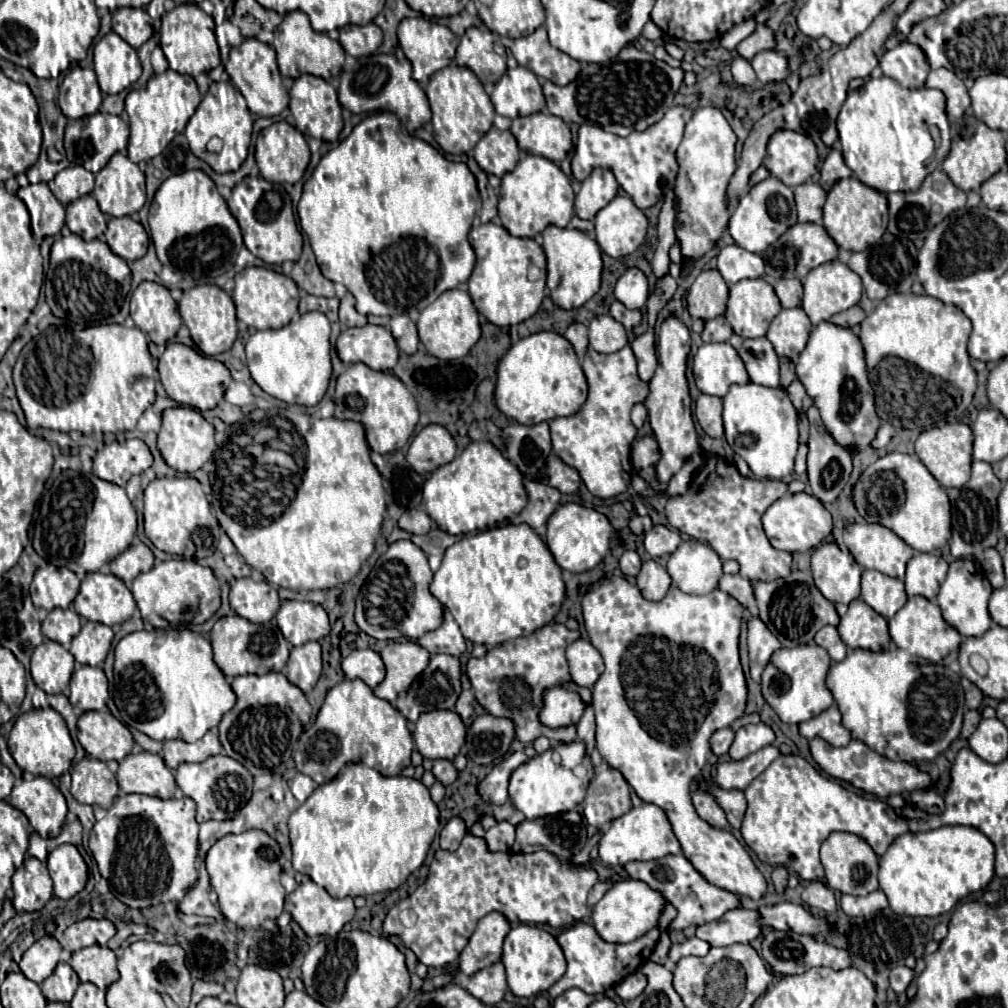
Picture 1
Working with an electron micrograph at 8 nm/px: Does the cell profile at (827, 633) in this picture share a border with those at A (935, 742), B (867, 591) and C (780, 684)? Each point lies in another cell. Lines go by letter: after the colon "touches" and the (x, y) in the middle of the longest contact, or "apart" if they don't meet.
A: touches (842, 659)
B: apart
C: touches (825, 649)

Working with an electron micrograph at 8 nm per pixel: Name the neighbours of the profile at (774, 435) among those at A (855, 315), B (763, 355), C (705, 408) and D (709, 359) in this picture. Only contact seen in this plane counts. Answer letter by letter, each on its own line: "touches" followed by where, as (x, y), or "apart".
A: apart
B: touches (764, 385)
C: touches (721, 417)
D: touches (735, 384)

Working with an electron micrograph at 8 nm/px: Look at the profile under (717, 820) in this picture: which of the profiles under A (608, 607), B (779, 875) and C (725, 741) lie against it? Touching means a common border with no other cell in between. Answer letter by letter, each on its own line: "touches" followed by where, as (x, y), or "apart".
A: touches (702, 818)
B: apart
C: apart

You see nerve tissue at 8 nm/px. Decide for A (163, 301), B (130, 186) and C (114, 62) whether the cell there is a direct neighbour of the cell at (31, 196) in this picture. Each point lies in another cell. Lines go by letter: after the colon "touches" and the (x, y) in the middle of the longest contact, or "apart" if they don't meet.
A: apart
B: apart
C: apart

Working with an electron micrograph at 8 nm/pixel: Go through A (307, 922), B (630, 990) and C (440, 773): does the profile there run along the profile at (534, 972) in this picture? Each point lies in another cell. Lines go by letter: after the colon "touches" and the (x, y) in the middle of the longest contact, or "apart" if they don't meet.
A: apart
B: apart
C: apart

